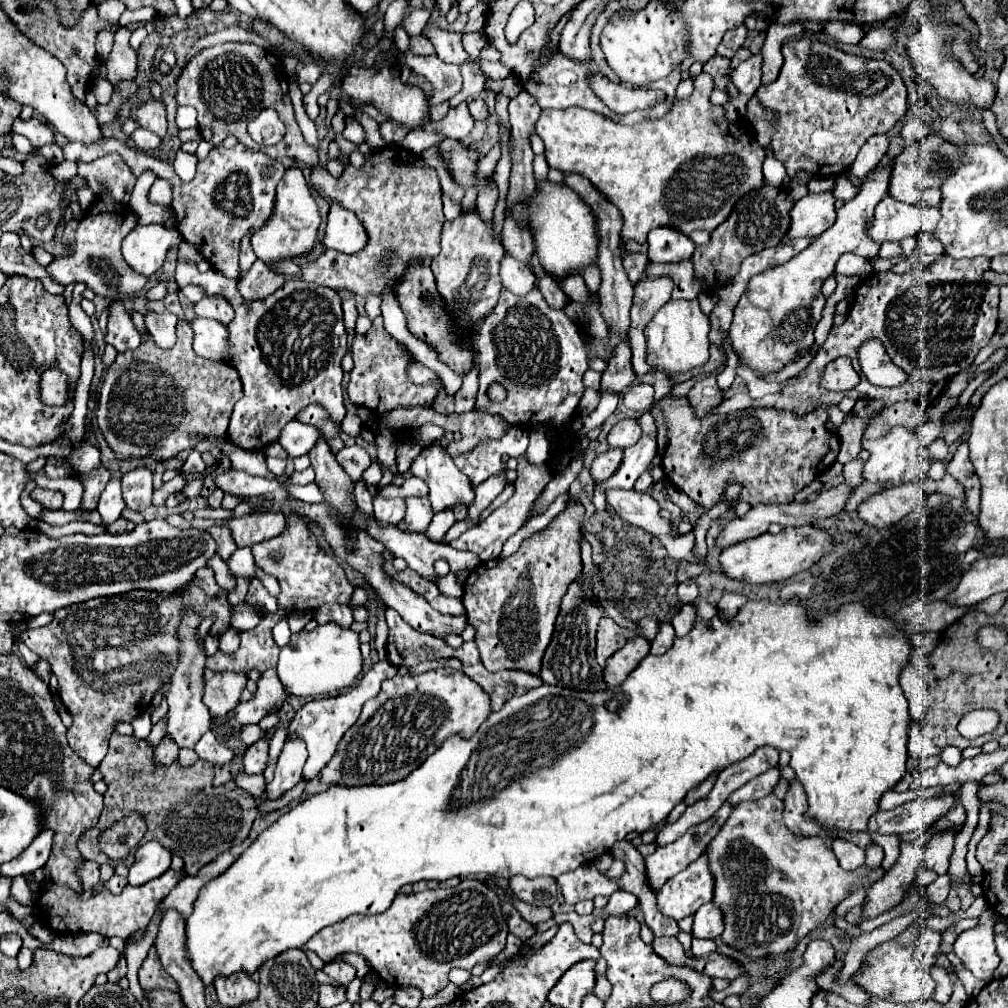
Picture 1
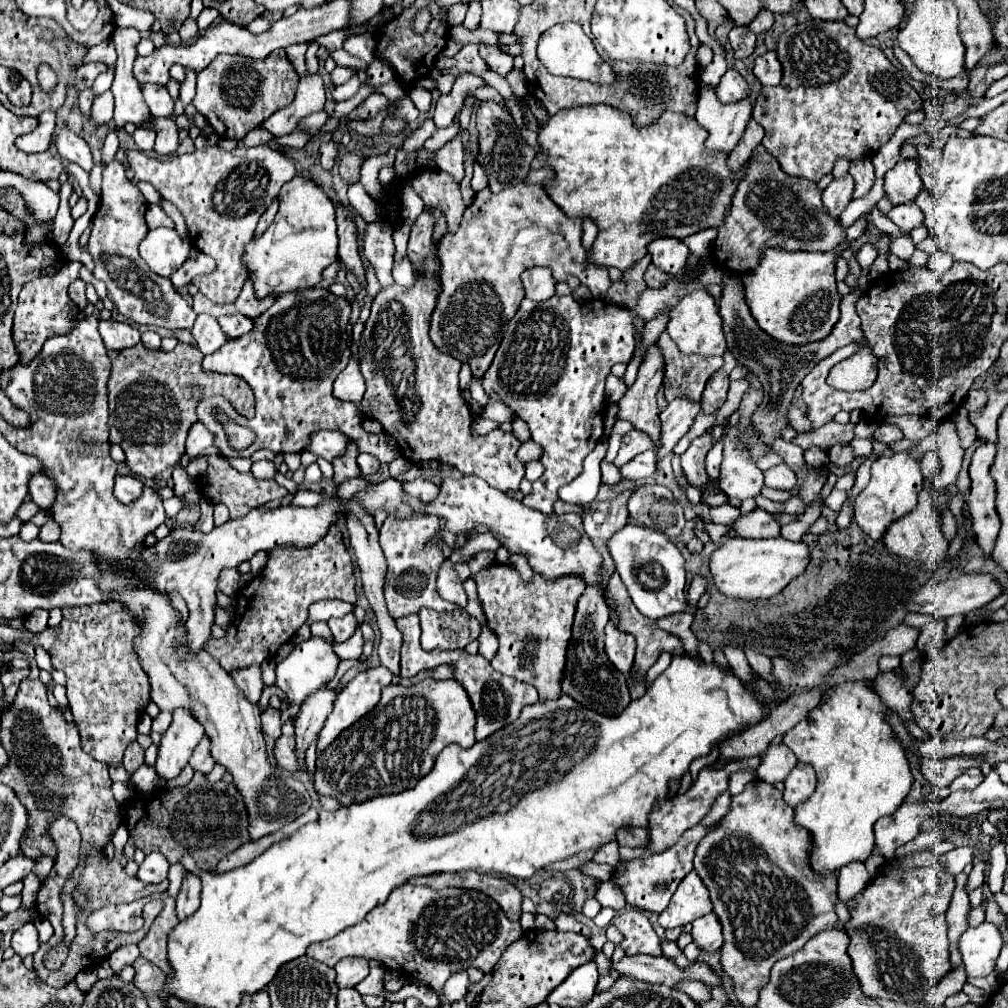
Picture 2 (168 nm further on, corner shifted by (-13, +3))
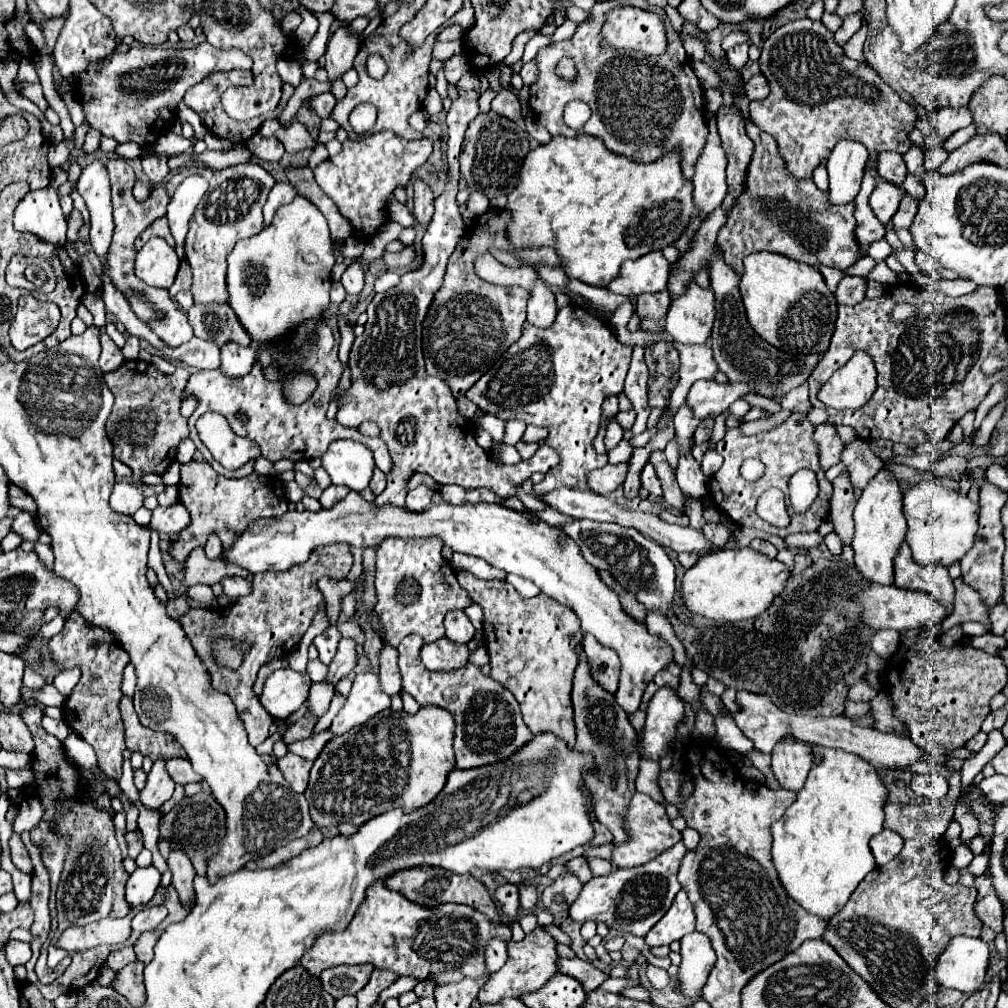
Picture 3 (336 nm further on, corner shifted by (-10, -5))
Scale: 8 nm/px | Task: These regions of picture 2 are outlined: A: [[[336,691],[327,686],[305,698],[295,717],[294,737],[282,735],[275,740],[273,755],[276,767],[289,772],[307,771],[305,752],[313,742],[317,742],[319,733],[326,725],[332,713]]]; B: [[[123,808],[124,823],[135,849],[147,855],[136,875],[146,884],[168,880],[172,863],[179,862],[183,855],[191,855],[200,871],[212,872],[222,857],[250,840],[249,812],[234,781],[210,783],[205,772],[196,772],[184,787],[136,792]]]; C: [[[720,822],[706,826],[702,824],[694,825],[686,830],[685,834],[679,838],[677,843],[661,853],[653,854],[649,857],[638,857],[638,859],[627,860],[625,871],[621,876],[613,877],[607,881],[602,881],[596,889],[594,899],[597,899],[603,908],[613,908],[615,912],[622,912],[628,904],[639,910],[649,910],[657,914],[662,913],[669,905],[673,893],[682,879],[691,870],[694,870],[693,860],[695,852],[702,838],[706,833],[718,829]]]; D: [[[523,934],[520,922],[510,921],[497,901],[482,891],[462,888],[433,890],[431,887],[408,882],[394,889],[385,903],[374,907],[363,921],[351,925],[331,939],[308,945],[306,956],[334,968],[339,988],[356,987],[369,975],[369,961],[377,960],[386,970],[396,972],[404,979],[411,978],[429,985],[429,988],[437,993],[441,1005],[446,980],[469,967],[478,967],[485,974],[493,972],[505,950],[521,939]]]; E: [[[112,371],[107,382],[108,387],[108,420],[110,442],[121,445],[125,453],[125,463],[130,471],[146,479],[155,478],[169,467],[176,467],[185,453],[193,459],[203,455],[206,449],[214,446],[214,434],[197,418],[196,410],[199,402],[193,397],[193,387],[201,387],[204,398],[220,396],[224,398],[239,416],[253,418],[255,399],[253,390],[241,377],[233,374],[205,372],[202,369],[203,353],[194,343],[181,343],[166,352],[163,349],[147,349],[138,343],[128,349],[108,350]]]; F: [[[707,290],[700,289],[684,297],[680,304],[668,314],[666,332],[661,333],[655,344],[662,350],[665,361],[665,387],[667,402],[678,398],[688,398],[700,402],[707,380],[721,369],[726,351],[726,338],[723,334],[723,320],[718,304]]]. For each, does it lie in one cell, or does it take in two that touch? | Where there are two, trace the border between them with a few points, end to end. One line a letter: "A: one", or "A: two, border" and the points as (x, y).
A: two, border (294, 737), (295, 745), (293, 751), (298, 769)
B: two, border (147, 855), (153, 850), (159, 851), (171, 863)
C: two, border (616, 877), (615, 881), (620, 886), (627, 904)
D: two, border (368, 962), (360, 956), (346, 956), (341, 958), (334, 967)
E: two, border (197, 419), (188, 428), (185, 439), (185, 452)
F: two, border (666, 331), (676, 347), (684, 354), (721, 356)

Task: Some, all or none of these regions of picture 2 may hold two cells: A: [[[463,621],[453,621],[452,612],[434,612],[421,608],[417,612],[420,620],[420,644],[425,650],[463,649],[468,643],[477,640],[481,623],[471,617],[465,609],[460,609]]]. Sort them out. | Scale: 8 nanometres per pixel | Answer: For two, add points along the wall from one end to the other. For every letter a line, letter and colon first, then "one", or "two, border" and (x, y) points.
A: one

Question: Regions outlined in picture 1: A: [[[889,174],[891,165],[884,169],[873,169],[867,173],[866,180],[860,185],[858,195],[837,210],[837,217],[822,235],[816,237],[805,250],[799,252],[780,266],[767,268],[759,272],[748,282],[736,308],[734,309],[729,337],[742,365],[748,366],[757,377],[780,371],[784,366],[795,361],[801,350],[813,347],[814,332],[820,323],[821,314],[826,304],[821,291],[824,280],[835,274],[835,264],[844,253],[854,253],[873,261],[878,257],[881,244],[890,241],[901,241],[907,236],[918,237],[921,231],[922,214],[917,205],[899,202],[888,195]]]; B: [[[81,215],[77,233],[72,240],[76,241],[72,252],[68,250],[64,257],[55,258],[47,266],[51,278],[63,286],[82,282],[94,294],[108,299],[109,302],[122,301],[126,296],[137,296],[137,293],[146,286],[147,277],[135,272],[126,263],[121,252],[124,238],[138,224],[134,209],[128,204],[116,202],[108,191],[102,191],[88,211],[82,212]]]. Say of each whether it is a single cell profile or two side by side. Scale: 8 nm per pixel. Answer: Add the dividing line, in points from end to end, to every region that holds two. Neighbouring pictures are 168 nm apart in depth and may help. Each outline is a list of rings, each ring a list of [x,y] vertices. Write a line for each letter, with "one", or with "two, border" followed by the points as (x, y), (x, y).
A: two, border (887, 195), (875, 206), (872, 220), (867, 229), (867, 234), (880, 245)
B: one

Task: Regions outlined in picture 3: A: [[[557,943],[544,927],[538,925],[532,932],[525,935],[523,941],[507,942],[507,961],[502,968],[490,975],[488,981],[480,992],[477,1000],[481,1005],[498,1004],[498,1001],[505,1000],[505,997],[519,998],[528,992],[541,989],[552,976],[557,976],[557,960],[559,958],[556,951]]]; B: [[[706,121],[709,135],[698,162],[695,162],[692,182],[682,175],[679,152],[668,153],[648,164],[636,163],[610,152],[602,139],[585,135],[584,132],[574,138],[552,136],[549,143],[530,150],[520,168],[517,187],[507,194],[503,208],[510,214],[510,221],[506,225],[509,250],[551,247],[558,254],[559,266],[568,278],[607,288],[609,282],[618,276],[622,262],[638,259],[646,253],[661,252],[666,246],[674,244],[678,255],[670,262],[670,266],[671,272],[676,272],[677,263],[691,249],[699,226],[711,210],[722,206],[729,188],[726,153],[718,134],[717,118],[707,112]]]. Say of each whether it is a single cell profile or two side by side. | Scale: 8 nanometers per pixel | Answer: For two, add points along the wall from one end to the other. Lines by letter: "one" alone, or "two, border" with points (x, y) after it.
A: one
B: two, border (691, 182), (691, 196), (696, 207), (696, 213), (674, 243)

